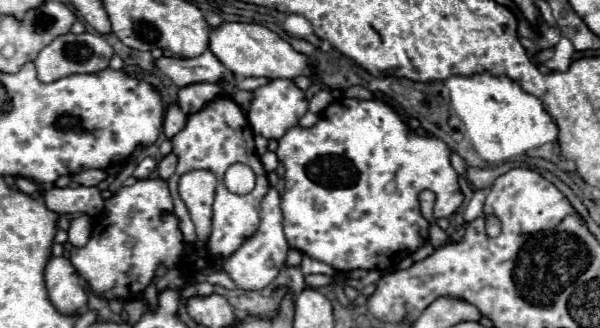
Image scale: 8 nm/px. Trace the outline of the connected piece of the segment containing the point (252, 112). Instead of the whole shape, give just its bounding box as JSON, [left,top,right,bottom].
[246,78,308,140]

